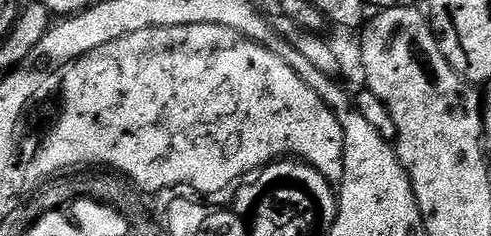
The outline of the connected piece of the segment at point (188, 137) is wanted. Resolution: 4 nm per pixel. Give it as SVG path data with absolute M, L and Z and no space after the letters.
M200 24L199 26L157 26L144 32L132 32L120 40L112 40L92 52L88 52L77 62L66 67L62 78L62 111L50 130L50 135L42 142L42 147L34 154L30 162L30 178L34 184L41 184L51 178L77 171L79 168L105 168L123 178L129 179L142 192L166 192L170 182L191 182L202 190L217 190L225 186L234 175L245 179L243 170L253 175L255 170L269 167L271 164L285 159L285 154L299 154L301 161L316 168L331 184L341 183L344 176L344 132L340 128L340 120L334 115L330 105L280 56L276 56L267 46L261 46L251 38L246 38L232 28L224 28L216 24Z

